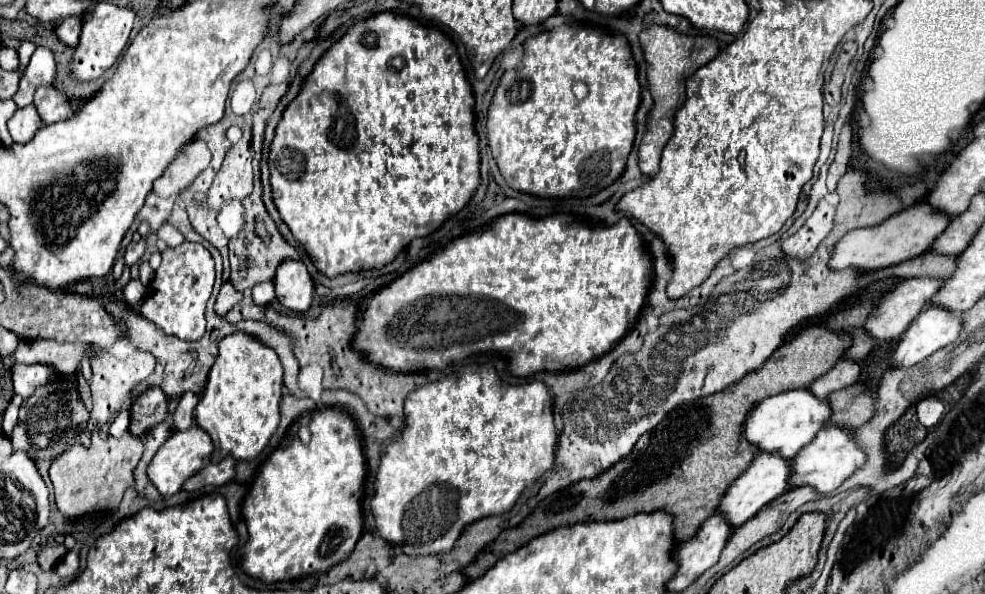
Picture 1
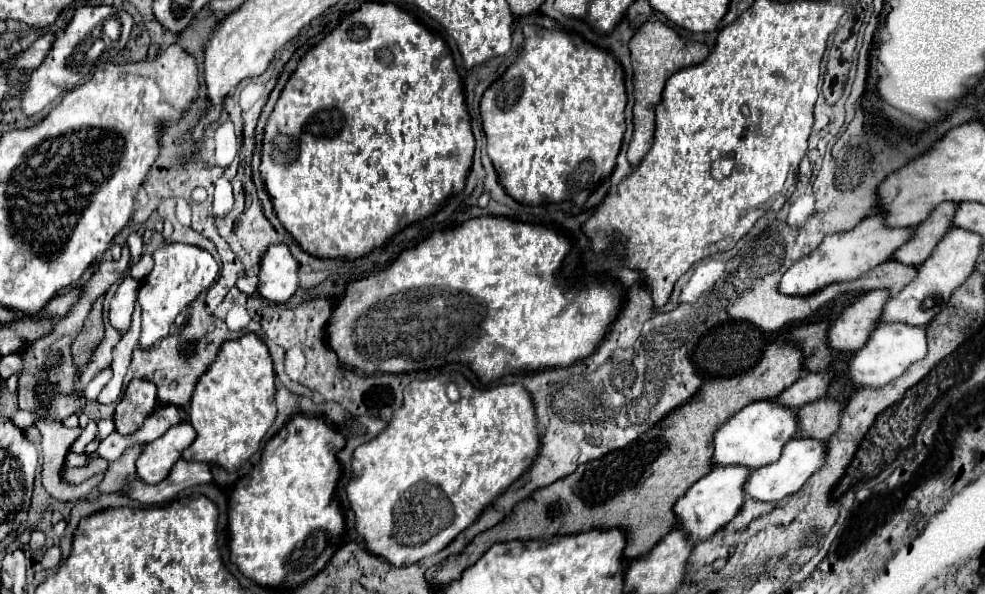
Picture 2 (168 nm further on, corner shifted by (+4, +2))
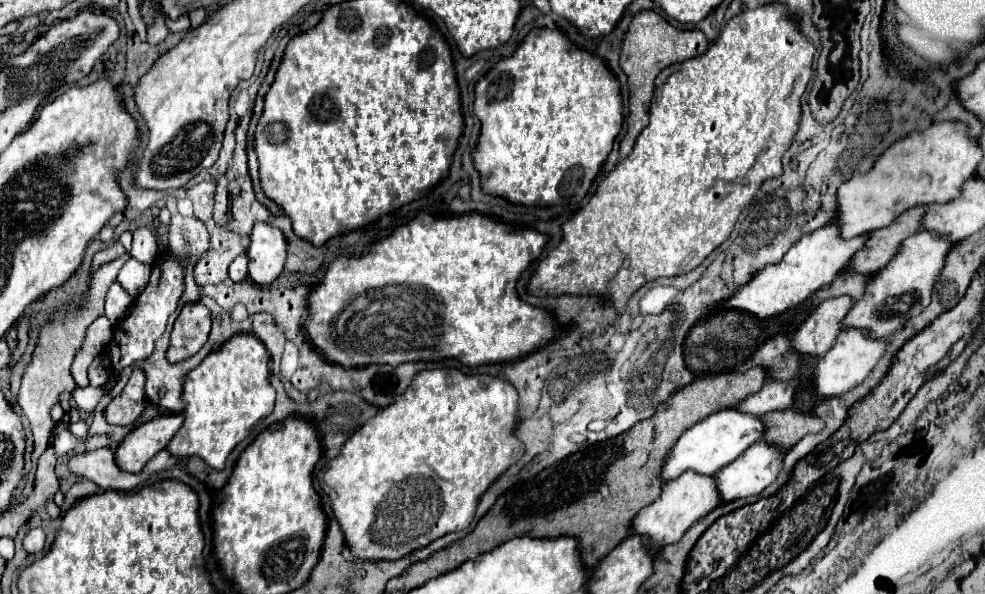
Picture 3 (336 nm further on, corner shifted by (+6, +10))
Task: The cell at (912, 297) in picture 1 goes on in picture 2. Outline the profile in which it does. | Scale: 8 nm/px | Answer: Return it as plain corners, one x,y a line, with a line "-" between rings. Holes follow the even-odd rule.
876,289
852,303
830,327
828,341
838,351
858,351
880,323
882,309
890,299
888,289

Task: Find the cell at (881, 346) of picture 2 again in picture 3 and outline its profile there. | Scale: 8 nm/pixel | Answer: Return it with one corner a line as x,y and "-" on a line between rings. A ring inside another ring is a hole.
844,329
838,337
834,347
818,359
814,373
812,373
812,383
814,383
814,391
820,397
838,397
840,393
852,389
854,385
858,385
860,381
864,381
864,377
868,377
868,373
876,367
876,363
880,361
880,357
886,351
886,341
872,341
870,337
864,337
862,333
856,333
856,329

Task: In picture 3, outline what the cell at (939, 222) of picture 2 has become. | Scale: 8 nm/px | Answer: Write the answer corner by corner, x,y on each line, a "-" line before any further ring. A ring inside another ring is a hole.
912,207
896,217
888,227
876,229
868,235
864,249
860,249
848,263
850,273
862,273
870,275
880,271
890,259
896,249
900,249
900,241
904,237
910,237
920,229
920,213
924,213
924,207

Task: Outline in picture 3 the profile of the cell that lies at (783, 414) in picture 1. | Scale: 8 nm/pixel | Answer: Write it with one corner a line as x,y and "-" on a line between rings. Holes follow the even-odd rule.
724,409
712,413
680,435
680,439
676,441
676,445
670,449
670,453
662,463
660,479
670,481
680,477
684,471
696,471
700,475
716,475
724,465
728,465
728,461
740,457
740,453
748,445
758,443
762,435
764,435
764,425
756,415
740,413
738,409

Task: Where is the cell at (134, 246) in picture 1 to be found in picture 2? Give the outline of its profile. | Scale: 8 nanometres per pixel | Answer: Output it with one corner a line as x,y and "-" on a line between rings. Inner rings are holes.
124,245
120,261
102,261
96,269
96,273
92,275
92,279
84,285
84,295
82,299
70,309
70,313
54,327
54,331
42,339
38,339
36,343
28,345
24,349
24,371
20,377
20,385
18,385
18,409
22,411
34,411
40,415
40,419
44,421
56,421
62,423
66,417
78,413
80,409
84,409
86,401
82,397
74,397
76,389
76,367
70,355
70,345
74,343
74,339
78,337
78,333
82,331
82,323
92,307
92,301
96,297
100,297
102,293
106,293
106,289
116,283
120,279
120,275
124,275
128,271
130,264
130,251
128,245

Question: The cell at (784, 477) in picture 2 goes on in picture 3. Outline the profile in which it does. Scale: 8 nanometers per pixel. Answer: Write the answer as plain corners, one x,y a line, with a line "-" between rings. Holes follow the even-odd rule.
760,441
760,445
758,443
750,445
738,459
728,463
724,469
720,469
714,475
716,489
720,493
720,501
730,503
730,501
736,501
736,499
760,495
778,477
778,473
782,469
782,457
784,457
782,449
776,449
774,445
768,445
764,441

